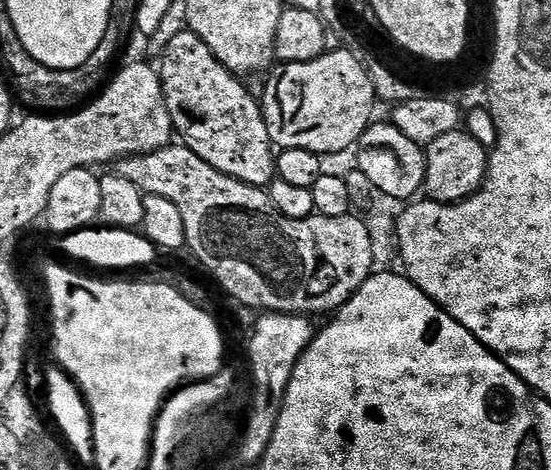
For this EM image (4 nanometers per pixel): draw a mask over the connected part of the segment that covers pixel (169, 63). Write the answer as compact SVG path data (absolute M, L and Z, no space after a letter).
M182 32L160 54L162 90L168 107L168 115L174 124L174 132L204 163L216 167L224 175L237 181L259 187L269 186L276 177L276 149L268 135L266 120L262 114L259 98L254 97L241 85L239 74L230 73L208 51L206 44L192 32Z

